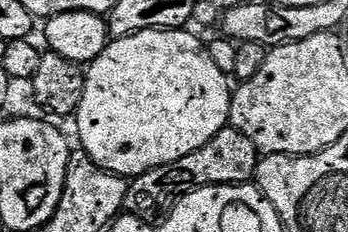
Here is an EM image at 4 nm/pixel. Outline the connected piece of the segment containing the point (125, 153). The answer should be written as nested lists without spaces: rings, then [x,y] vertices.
[[[187,28],[182,29],[147,29],[138,31],[129,37],[118,37],[109,40],[108,46],[94,59],[91,65],[87,66],[84,75],[84,90],[82,91],[82,103],[76,108],[74,122],[76,121],[76,133],[80,136],[79,148],[94,159],[98,167],[102,167],[108,173],[116,173],[122,178],[131,179],[142,175],[151,169],[157,169],[163,165],[174,163],[174,159],[182,159],[182,155],[190,155],[190,151],[198,151],[198,147],[206,147],[218,131],[222,131],[229,124],[228,116],[232,106],[233,86],[228,86],[230,82],[229,74],[218,71],[214,59],[210,59],[210,51],[207,44],[199,41],[194,34],[188,33]]]

